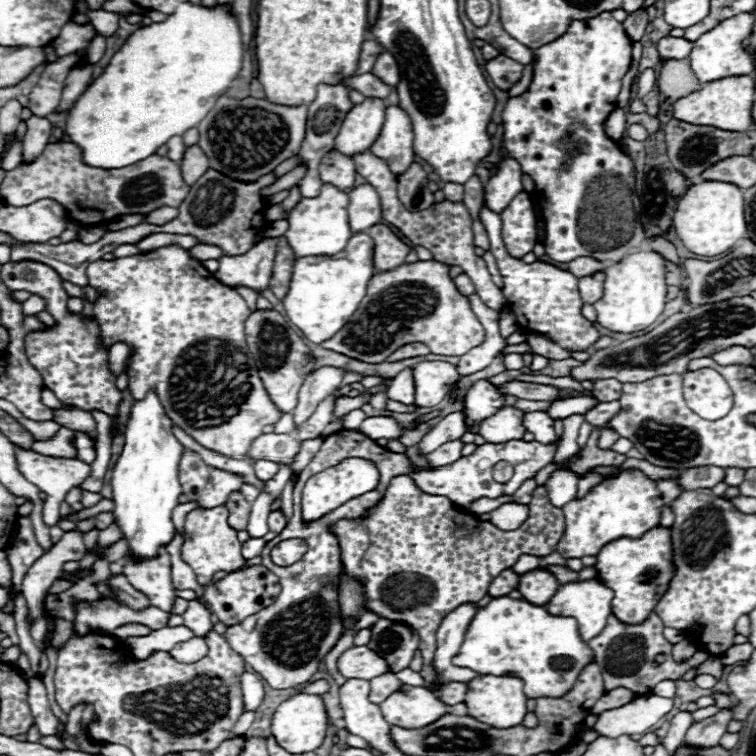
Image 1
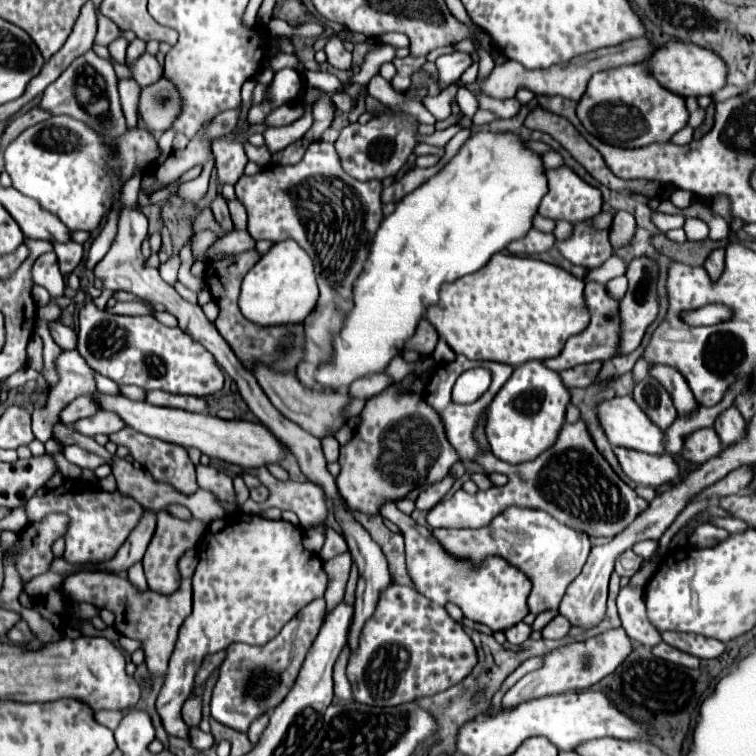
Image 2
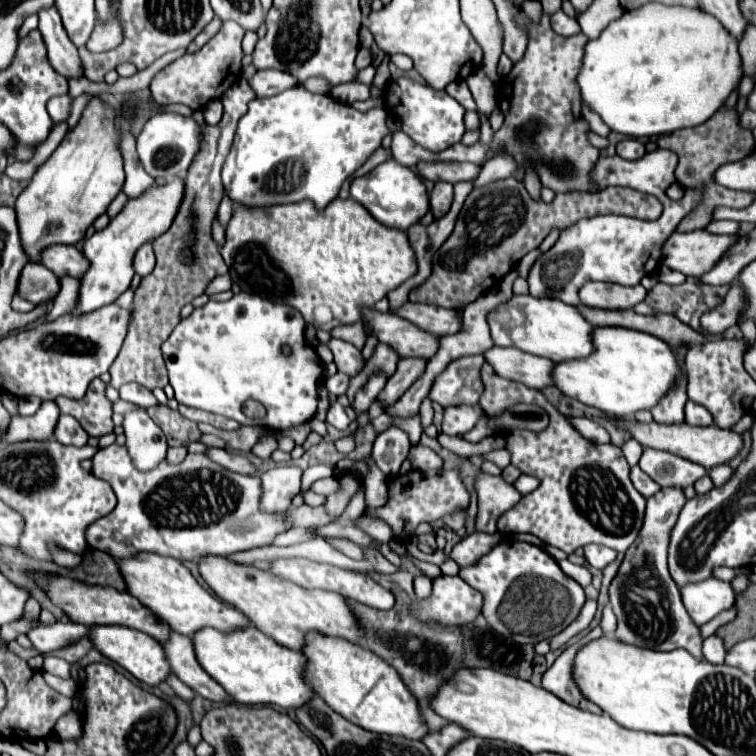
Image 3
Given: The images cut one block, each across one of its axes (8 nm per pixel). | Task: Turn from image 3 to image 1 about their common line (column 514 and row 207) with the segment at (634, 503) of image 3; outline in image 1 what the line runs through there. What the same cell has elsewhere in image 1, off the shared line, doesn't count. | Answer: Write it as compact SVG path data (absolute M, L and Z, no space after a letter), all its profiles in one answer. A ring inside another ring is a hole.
M366 150L364 154L354 154L354 164L356 164L356 172L362 174L366 178L366 182L376 188L376 192L380 196L380 204L382 204L382 218L388 224L396 226L414 246L428 248L434 254L434 260L440 260L440 262L450 264L450 266L460 266L464 270L464 274L472 280L472 284L476 286L476 294L482 298L482 302L488 308L500 312L506 306L506 298L502 296L502 290L490 280L490 274L488 274L484 260L474 254L472 216L466 210L464 202L444 200L444 202L436 202L428 210L408 212L396 196L398 178L392 174L392 170L388 168L388 164L382 158L376 158L370 150ZM520 192L516 200L506 206L502 216L502 238L506 244L506 250L522 258L524 254L532 252L534 244L538 242L538 226L536 226L536 212L534 204L530 200L528 192Z

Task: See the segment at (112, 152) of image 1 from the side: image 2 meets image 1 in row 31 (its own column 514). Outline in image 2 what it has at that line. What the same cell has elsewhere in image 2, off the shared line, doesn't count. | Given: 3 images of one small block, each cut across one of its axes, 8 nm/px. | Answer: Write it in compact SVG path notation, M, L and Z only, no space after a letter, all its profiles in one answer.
M478 132L478 134L472 134L464 146L460 148L460 152L452 158L452 162L448 162L434 178L430 178L428 182L424 182L420 188L416 188L414 192L410 192L408 196L404 196L404 200L400 200L396 204L396 210L392 214L388 214L380 228L376 230L376 236L372 240L372 250L368 254L368 260L364 262L364 268L360 272L360 276L354 280L354 286L352 286L352 300L354 300L354 306L348 310L346 314L346 322L342 324L342 328L332 336L330 340L330 360L326 360L324 364L318 366L316 374L314 374L314 380L324 388L324 390L332 390L332 392L348 392L350 390L350 384L354 380L360 380L360 378L370 378L372 374L382 374L386 372L388 364L392 362L392 358L400 356L406 348L406 342L416 334L416 328L418 328L418 322L426 316L426 308L430 308L432 304L438 302L438 294L440 294L440 288L442 284L446 282L454 282L462 276L468 276L468 274L474 274L478 272L480 268L484 268L488 264L488 260L496 254L496 252L502 252L512 240L518 240L522 238L530 228L532 228L532 216L536 214L538 210L538 204L542 200L542 196L548 192L548 186L546 186L546 176L544 176L544 166L542 166L542 160L538 154L530 152L524 148L522 140L516 138L514 134L492 134L492 132Z

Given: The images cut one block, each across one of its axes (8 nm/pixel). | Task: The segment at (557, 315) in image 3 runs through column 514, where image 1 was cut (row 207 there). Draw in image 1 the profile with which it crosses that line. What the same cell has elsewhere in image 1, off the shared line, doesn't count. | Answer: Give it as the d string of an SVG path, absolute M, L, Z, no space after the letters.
M324 184L316 198L300 198L296 208L288 216L286 240L296 252L296 258L302 256L334 256L342 252L352 236L348 222L348 194L336 190L336 186Z

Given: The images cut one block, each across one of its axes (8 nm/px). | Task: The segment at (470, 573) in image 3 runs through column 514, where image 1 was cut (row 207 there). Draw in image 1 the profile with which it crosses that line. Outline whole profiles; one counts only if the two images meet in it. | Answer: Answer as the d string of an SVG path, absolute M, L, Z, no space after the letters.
M612 14L576 20L558 40L534 52L534 78L530 90L510 98L502 112L504 148L520 160L522 172L536 182L536 200L544 218L546 256L554 262L572 262L578 256L592 256L600 262L614 264L632 254L644 242L644 230L636 222L634 212L634 162L620 146L604 132L604 122L616 110L616 98L622 88L622 78L630 70L632 40L624 34L624 26Z

